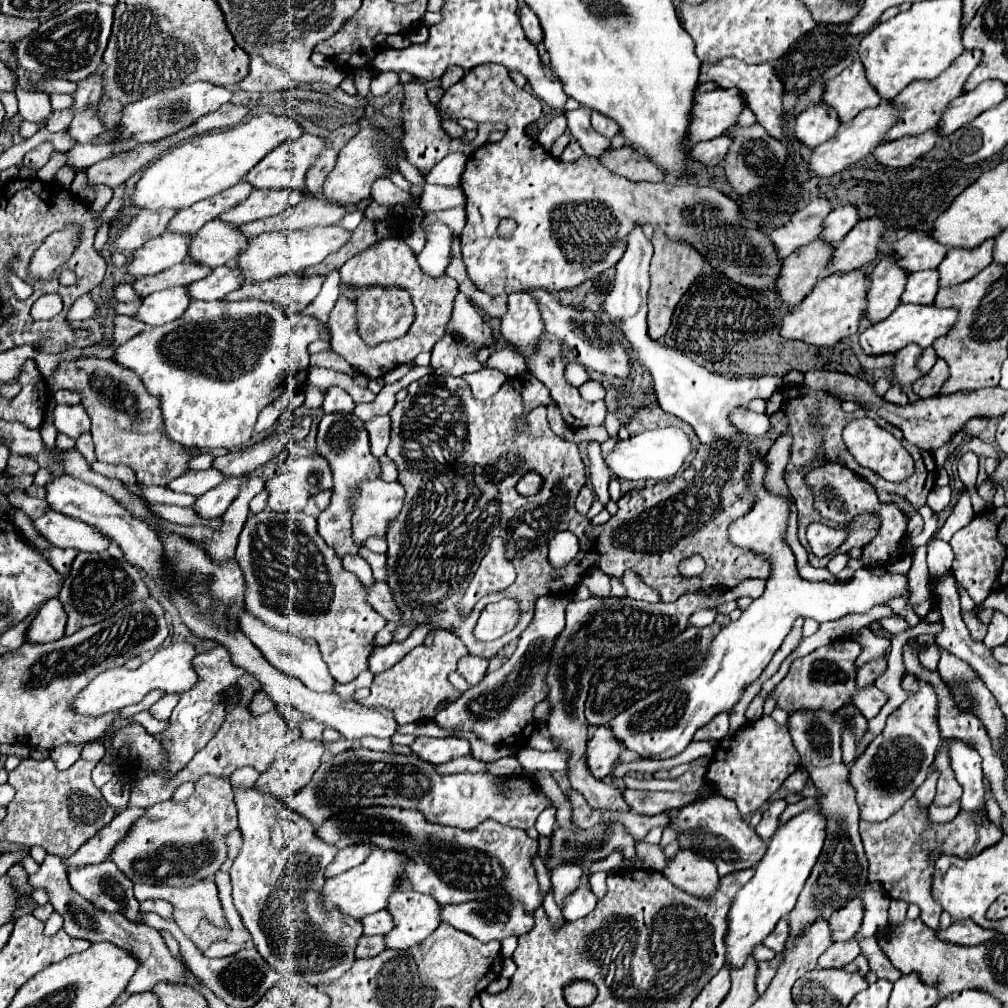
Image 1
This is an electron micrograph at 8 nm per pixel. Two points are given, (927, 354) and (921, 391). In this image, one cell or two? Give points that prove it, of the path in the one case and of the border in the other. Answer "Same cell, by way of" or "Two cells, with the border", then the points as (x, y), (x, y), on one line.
Two cells, with the border (923, 376), (928, 375), (928, 373), (932, 370), (932, 367), (936, 364), (936, 361), (939, 358)

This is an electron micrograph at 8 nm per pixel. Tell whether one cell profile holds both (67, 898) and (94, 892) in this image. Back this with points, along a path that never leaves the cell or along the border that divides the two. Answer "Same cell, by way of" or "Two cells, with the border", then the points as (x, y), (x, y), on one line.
Two cells, with the border (68, 869), (70, 885), (84, 899), (92, 903), (94, 907), (111, 914), (122, 914), (129, 922), (133, 922), (134, 925), (143, 925), (145, 922)

